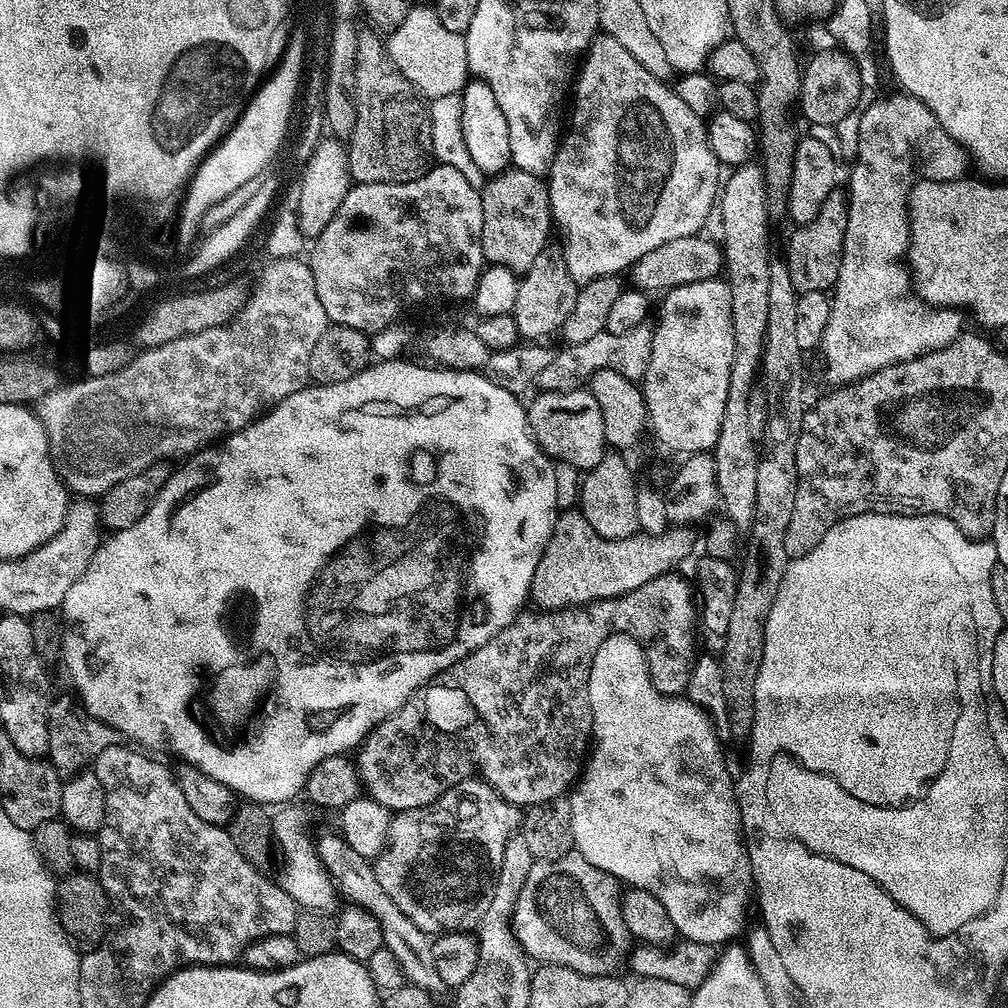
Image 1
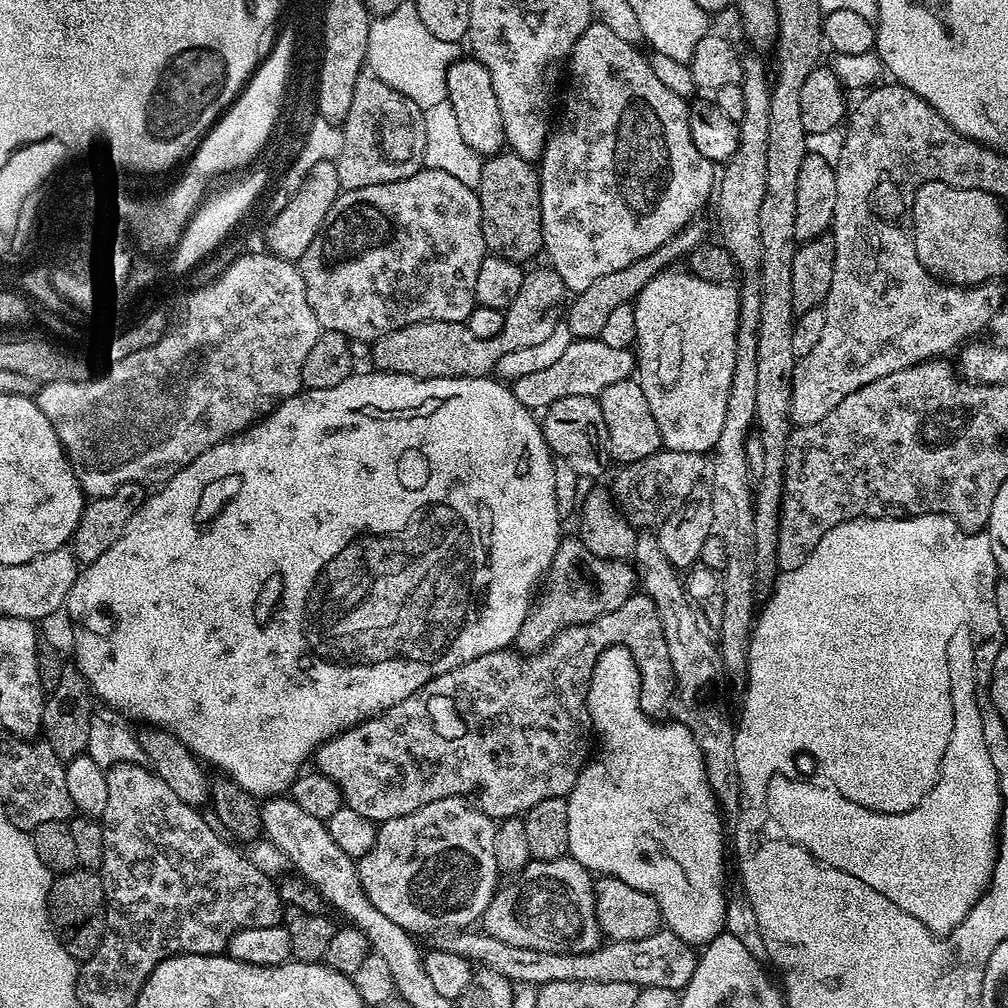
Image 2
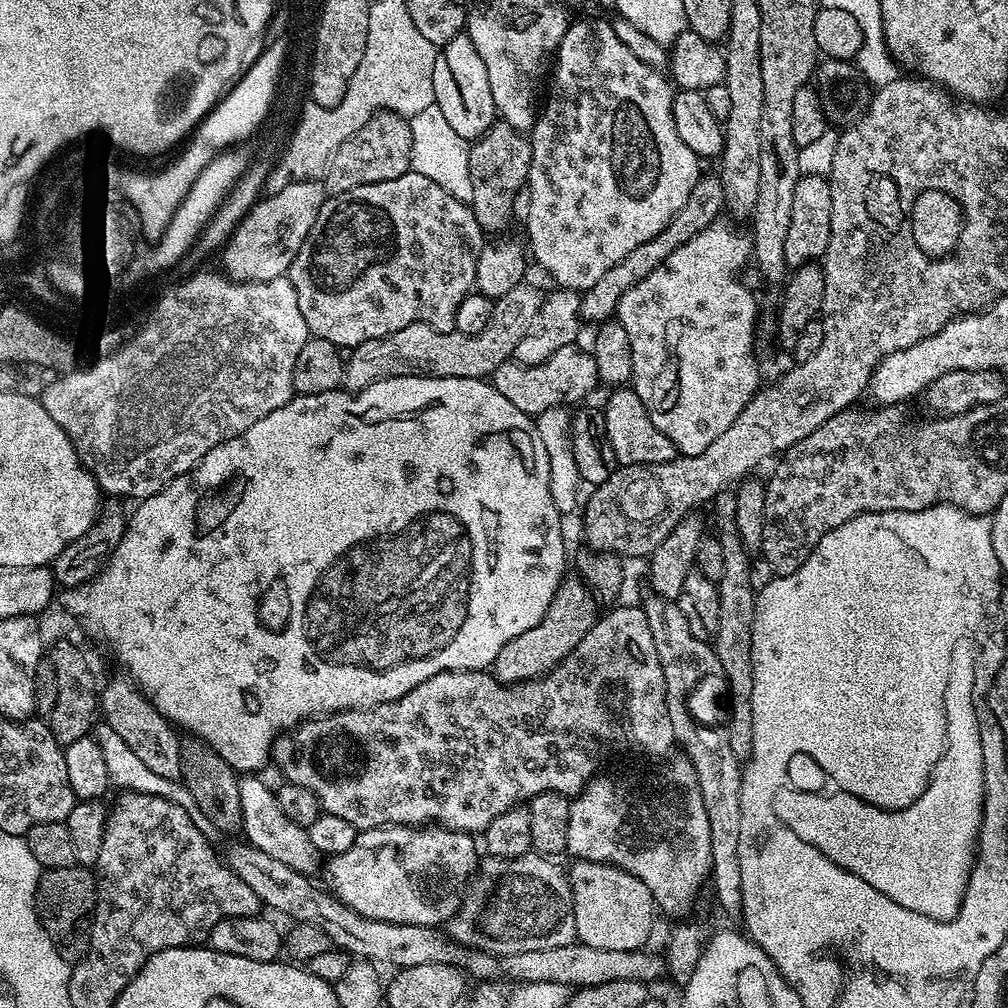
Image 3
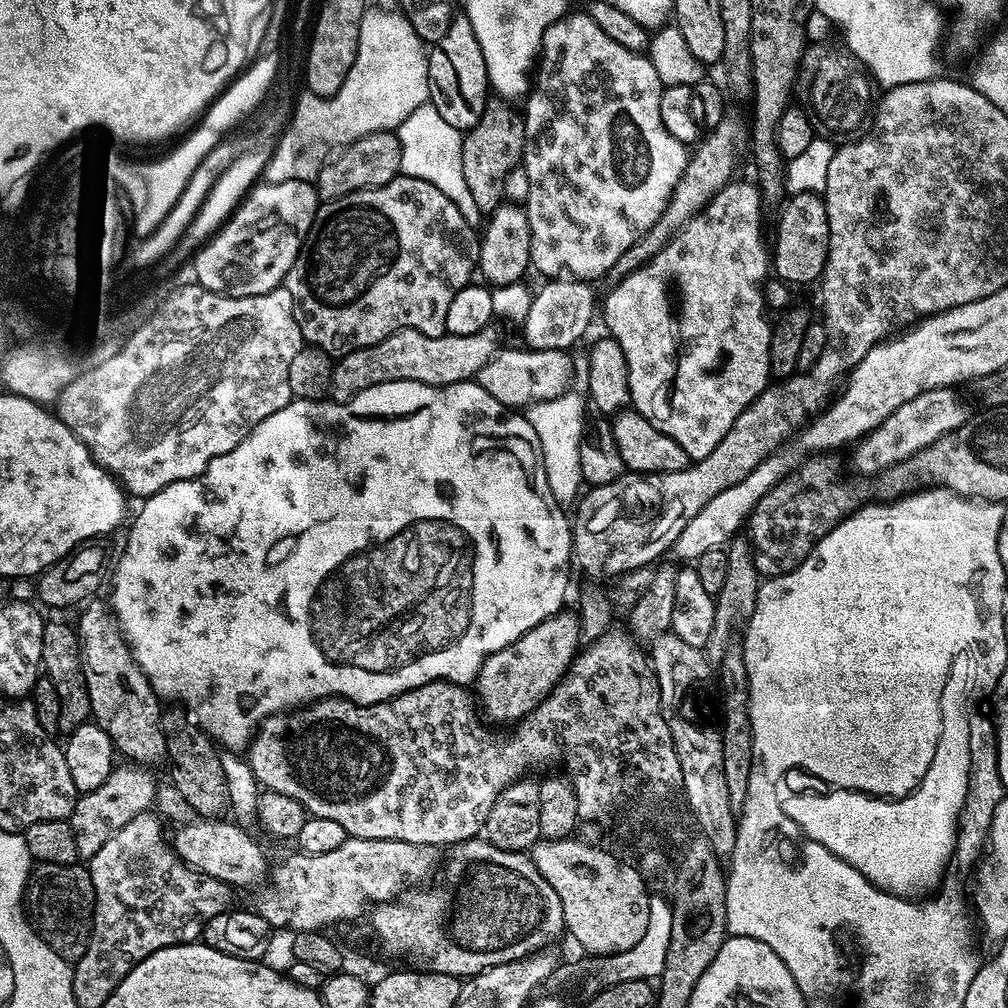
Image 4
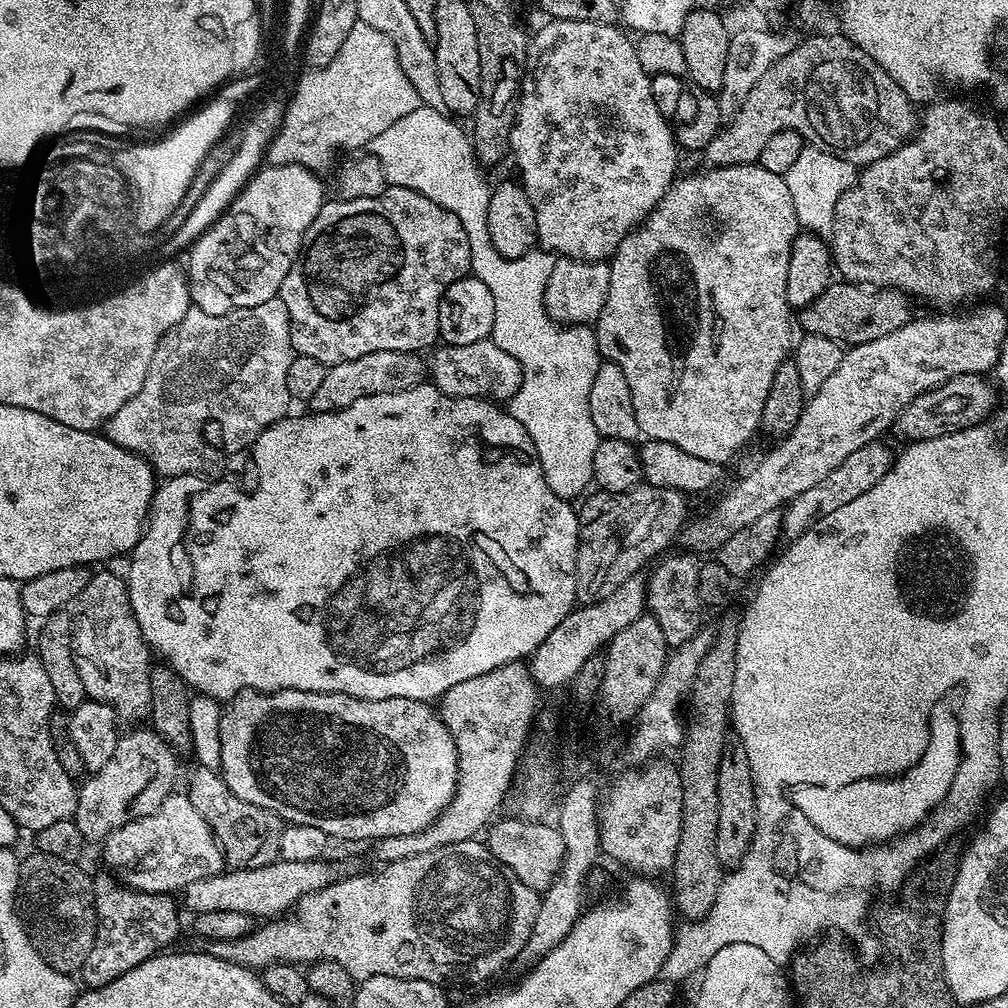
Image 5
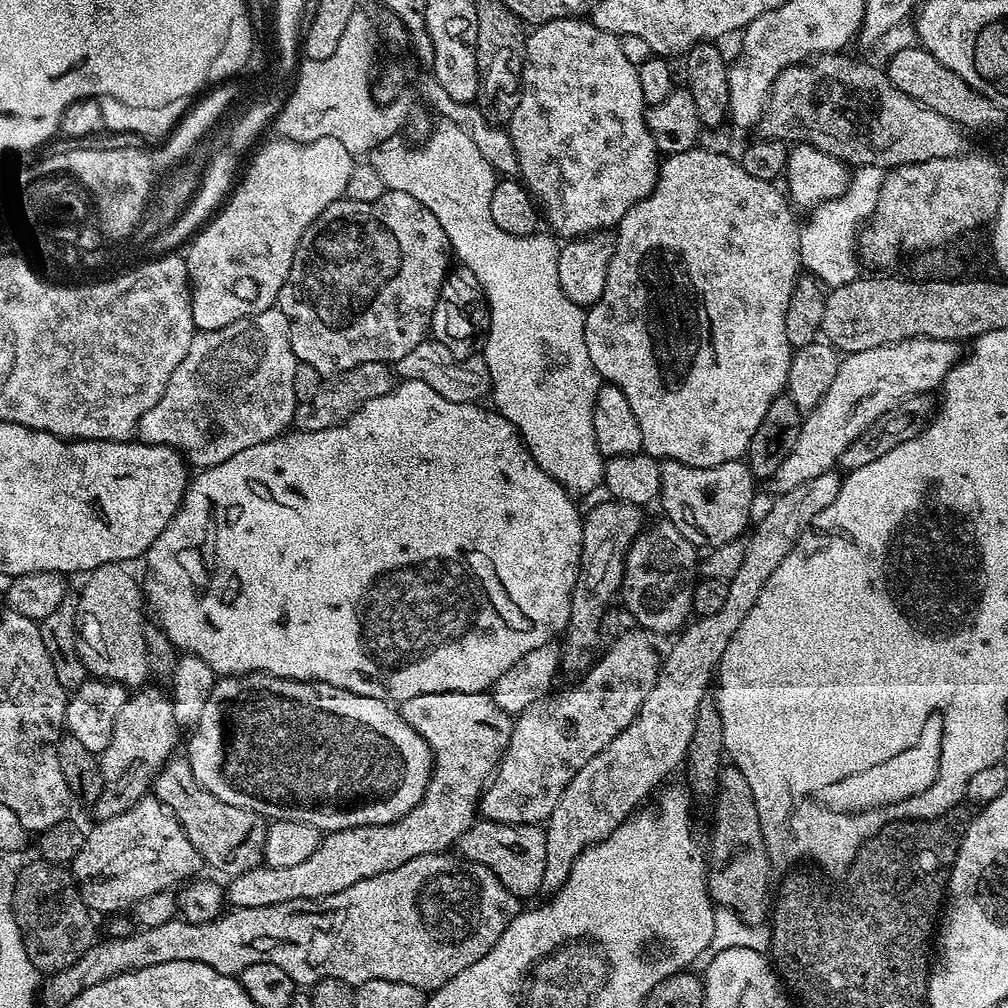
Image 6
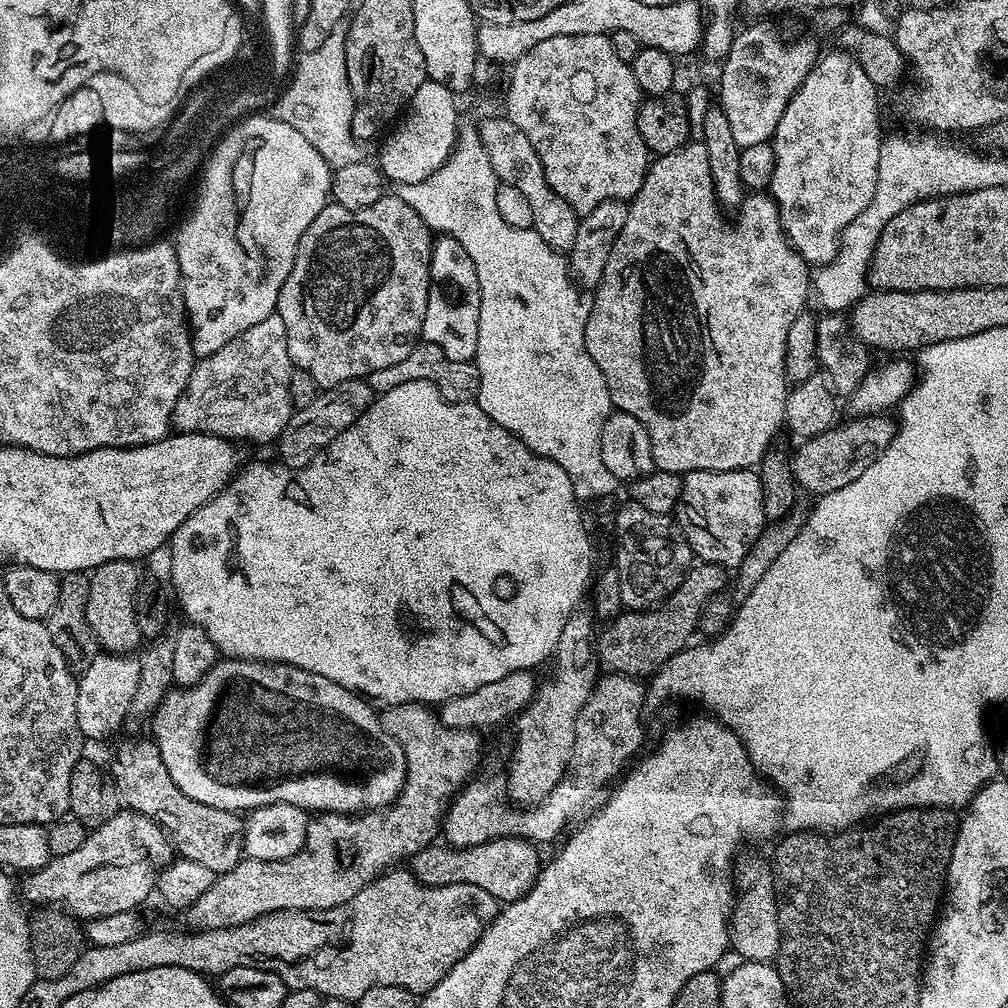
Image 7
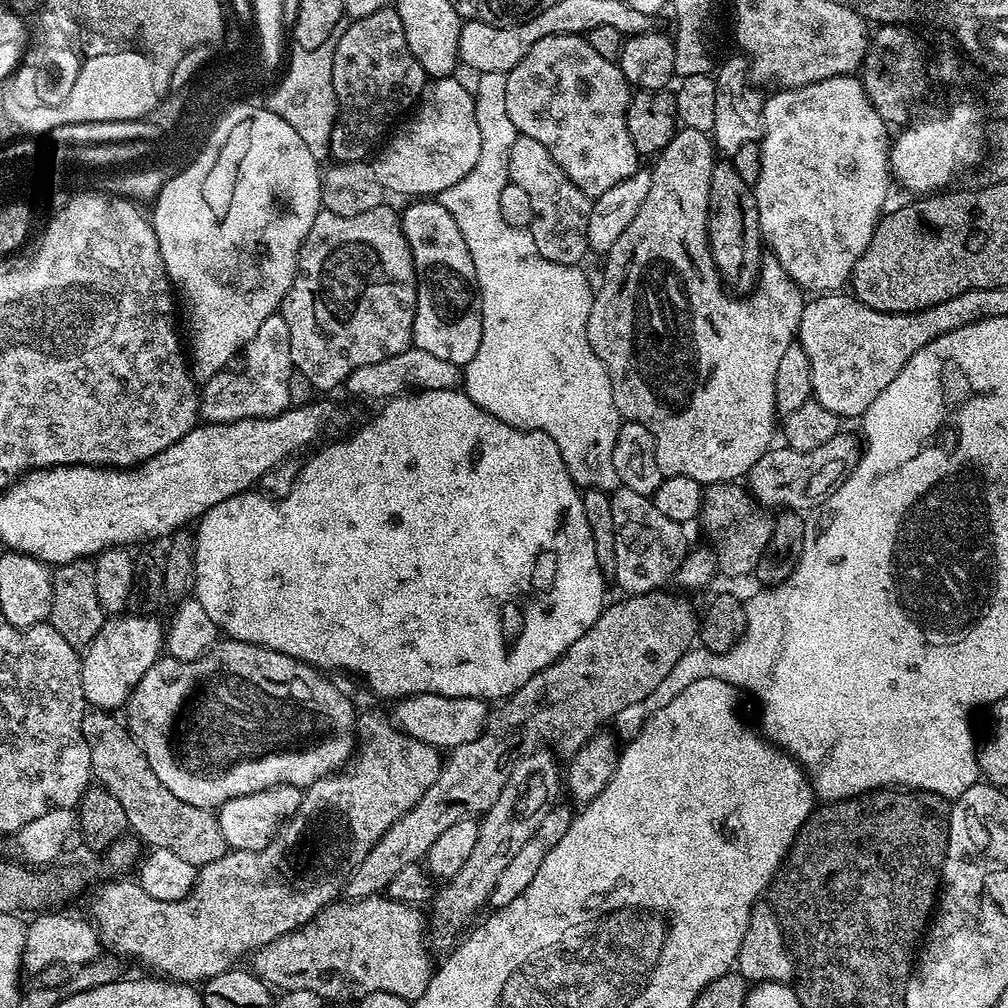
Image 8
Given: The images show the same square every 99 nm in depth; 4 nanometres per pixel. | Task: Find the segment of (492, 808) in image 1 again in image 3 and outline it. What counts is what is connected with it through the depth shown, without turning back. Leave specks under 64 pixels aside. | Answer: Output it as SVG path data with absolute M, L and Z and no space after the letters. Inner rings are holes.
M390 824L386 828L369 828L357 835L354 846L341 856L327 861L328 876L332 879L331 891L336 899L362 914L367 920L391 920L394 924L419 924L420 904L428 908L427 923L440 926L447 916L456 912L456 898L452 888L460 888L476 872L480 856L476 844L467 832L453 830L448 826L405 826Z

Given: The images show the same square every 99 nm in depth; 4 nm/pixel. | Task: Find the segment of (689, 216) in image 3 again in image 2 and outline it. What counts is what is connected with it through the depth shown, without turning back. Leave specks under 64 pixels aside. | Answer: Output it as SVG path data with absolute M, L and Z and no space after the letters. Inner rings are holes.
M704 218L691 220L677 236L670 237L665 244L658 246L658 250L646 254L638 262L630 262L630 266L622 266L622 270L614 270L614 274L605 274L591 286L586 286L586 290L575 293L566 308L566 323L573 337L577 340L599 337L603 324L617 306L632 304L636 295L646 286L646 282L650 282L659 272L669 269L674 260L687 257L708 239L708 224Z

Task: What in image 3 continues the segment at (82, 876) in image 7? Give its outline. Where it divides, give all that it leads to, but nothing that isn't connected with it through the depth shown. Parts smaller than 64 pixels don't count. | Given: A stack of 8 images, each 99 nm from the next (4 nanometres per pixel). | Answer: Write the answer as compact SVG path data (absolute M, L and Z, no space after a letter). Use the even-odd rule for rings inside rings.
M236 844L226 855L228 867L233 868L258 894L260 900L276 912L289 916L289 921L297 924L313 924L326 930L329 941L337 949L354 958L375 962L377 965L393 964L393 969L413 968L423 964L453 964L463 970L469 977L477 976L480 982L492 982L497 979L496 972L516 980L520 984L538 982L556 982L575 986L577 989L594 984L618 982L619 980L642 980L651 982L660 975L665 975L666 960L663 955L652 950L598 950L579 942L566 946L532 950L525 947L523 952L508 952L495 960L488 952L471 952L452 940L447 940L435 927L427 923L394 924L391 920L367 920L353 908L341 903L329 891L323 892L311 884L309 877L292 869L262 850L248 844Z

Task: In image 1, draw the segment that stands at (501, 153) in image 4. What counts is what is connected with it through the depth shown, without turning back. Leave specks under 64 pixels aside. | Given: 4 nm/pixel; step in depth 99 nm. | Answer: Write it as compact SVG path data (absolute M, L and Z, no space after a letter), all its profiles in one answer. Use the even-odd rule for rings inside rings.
M515 166L491 177L481 193L482 250L489 265L506 266L523 274L534 266L534 258L549 247L548 231L554 228L548 186L541 177Z

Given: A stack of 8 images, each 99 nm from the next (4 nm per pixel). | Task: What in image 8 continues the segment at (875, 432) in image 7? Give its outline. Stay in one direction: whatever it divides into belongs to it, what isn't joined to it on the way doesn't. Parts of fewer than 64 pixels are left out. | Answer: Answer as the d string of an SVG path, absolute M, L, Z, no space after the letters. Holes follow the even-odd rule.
M844 430L830 438L830 442L822 442L818 450L799 452L787 446L773 446L766 454L762 454L762 458L758 458L758 462L749 470L746 484L749 484L747 487L761 509L791 510L804 514L811 504L819 505L851 472L852 467L860 461L861 451L861 441L857 437L855 440L854 437L847 436L847 431Z

